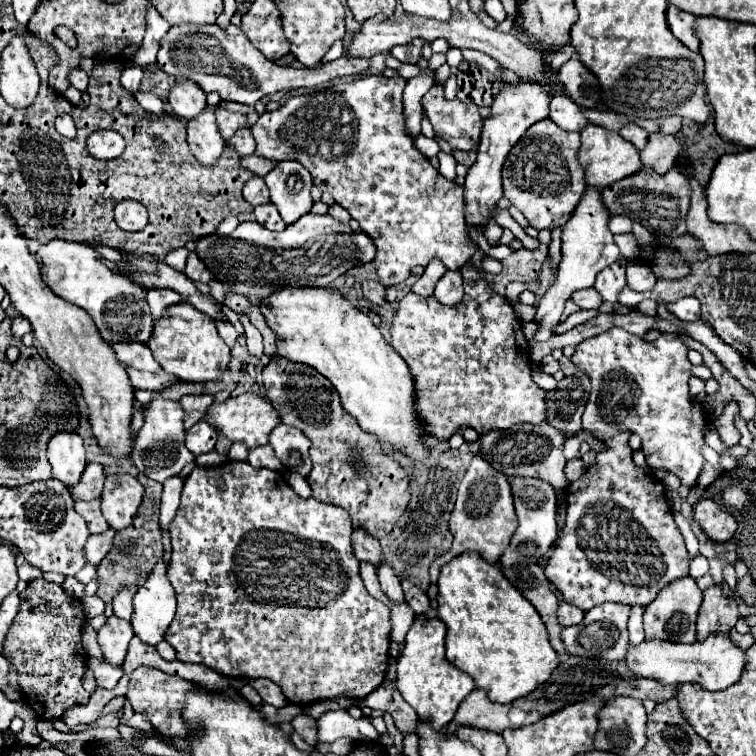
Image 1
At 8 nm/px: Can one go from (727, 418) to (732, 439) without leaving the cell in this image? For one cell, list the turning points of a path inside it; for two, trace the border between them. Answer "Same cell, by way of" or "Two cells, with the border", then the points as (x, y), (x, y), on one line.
Same cell, by way of (728, 429)

